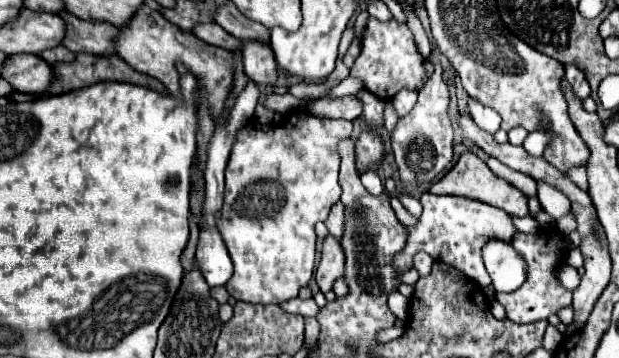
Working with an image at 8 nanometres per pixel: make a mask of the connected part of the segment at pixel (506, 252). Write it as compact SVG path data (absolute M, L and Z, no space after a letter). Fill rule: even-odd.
M490 239L482 249L482 257L498 293L516 291L526 281L526 261L522 261L522 255L510 243Z

